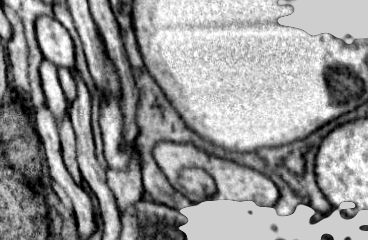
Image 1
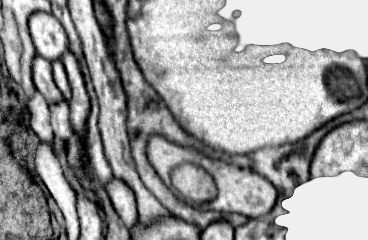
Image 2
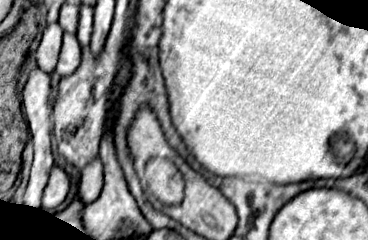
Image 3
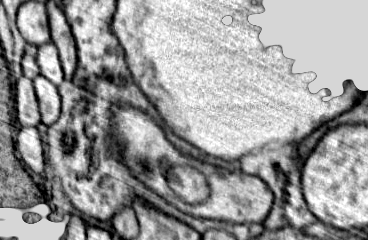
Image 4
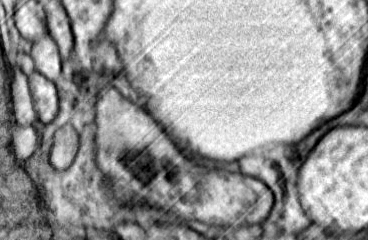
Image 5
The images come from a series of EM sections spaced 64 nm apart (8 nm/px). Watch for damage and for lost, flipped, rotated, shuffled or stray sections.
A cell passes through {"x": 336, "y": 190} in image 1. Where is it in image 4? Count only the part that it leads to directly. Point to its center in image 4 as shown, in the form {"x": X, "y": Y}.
{"x": 352, "y": 180}

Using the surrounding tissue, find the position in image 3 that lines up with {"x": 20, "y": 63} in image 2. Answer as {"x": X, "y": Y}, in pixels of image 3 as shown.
{"x": 57, "y": 2}

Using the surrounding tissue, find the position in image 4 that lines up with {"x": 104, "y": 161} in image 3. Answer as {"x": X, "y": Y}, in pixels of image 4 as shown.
{"x": 127, "y": 190}

